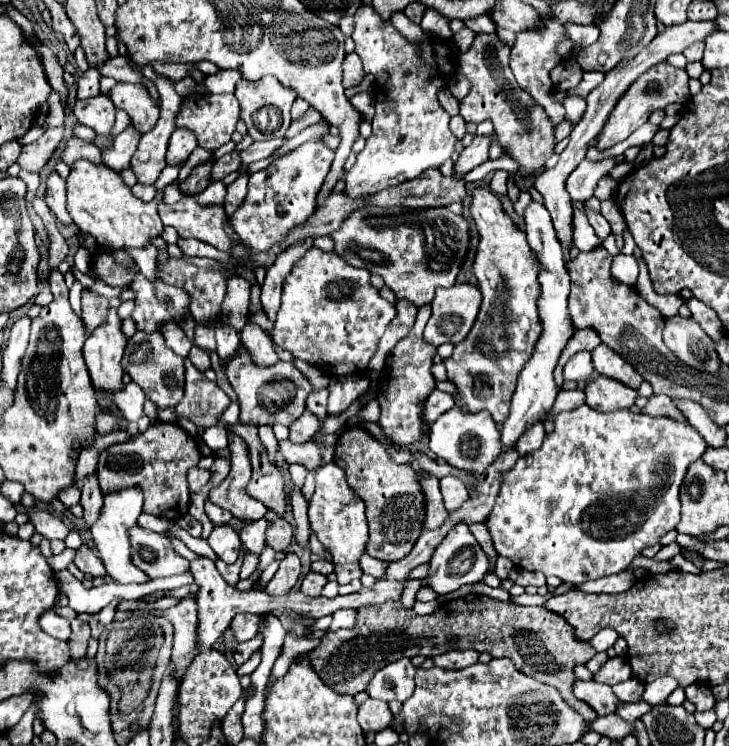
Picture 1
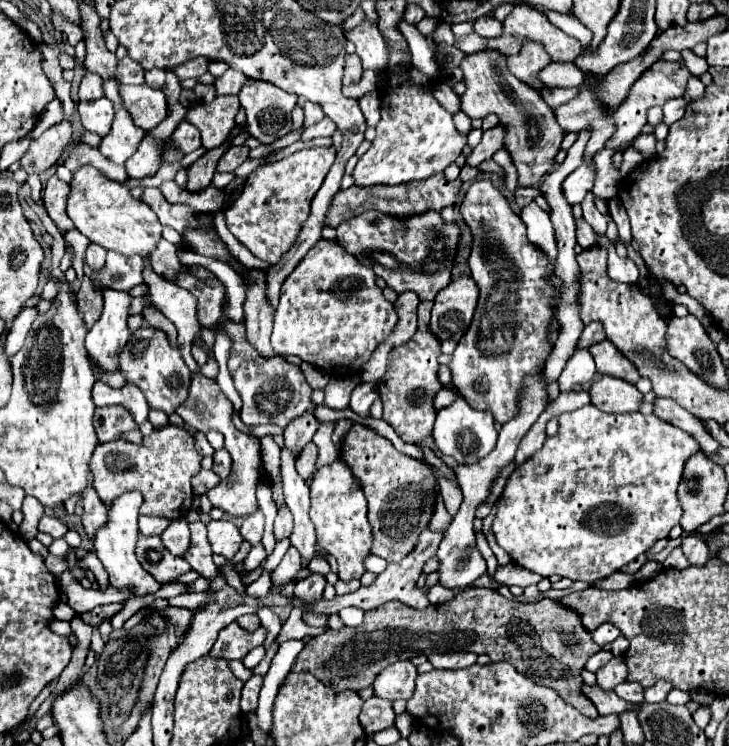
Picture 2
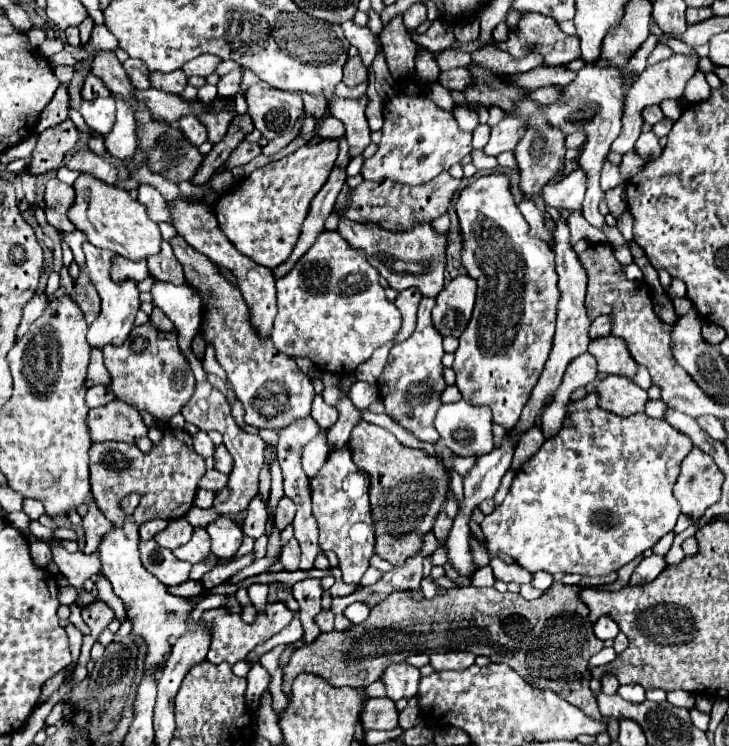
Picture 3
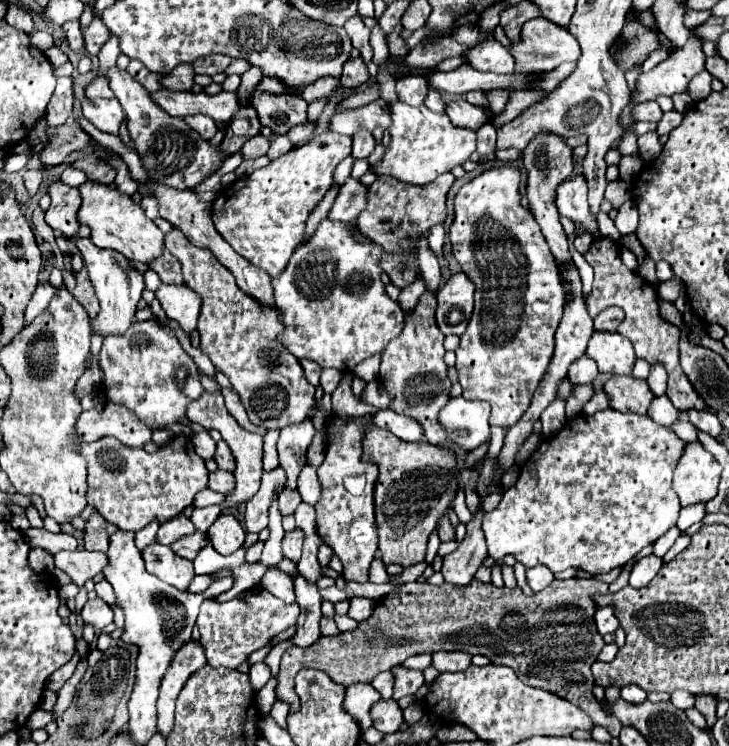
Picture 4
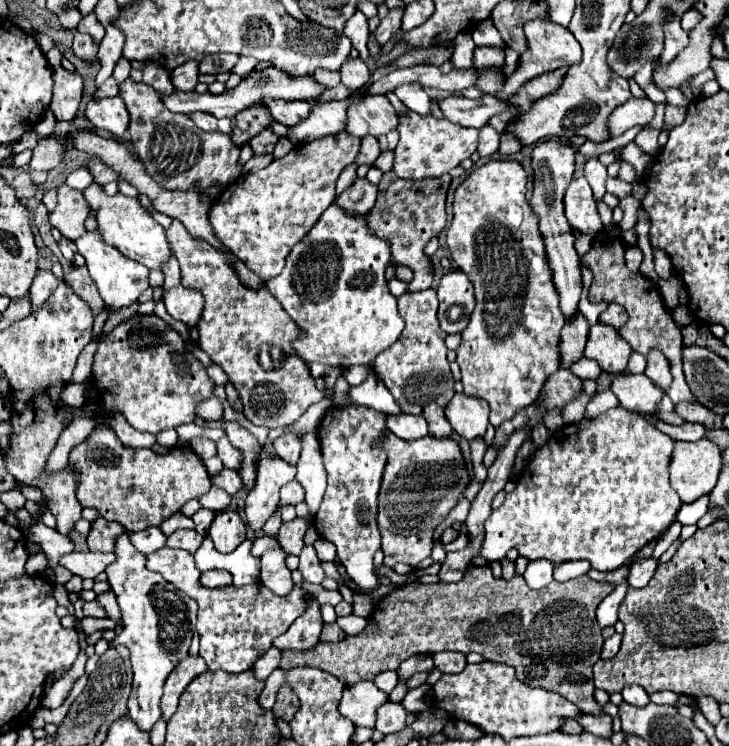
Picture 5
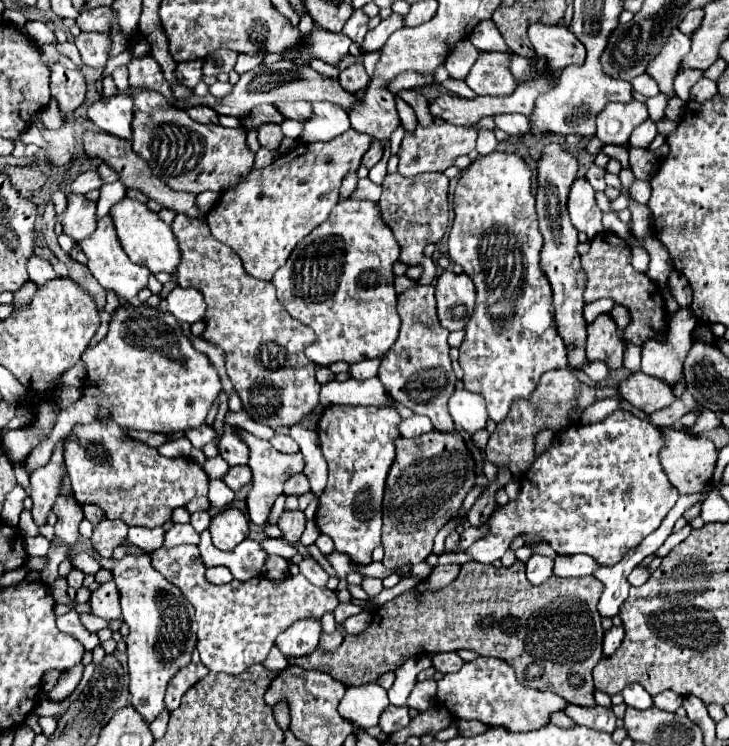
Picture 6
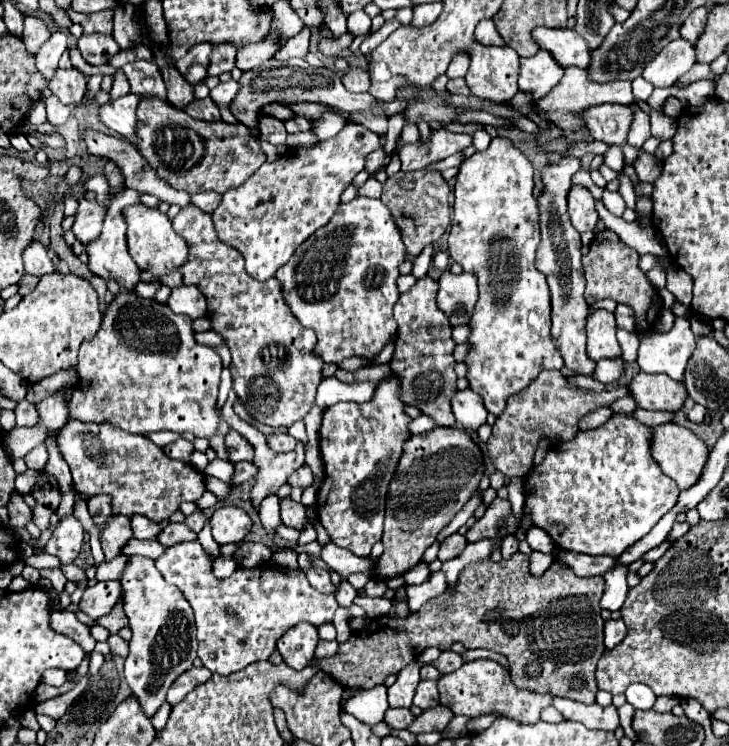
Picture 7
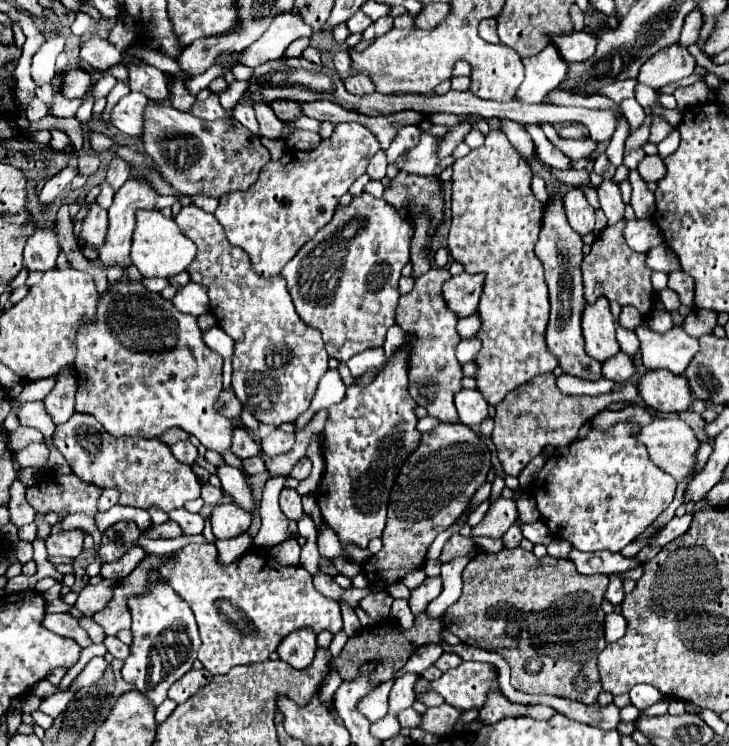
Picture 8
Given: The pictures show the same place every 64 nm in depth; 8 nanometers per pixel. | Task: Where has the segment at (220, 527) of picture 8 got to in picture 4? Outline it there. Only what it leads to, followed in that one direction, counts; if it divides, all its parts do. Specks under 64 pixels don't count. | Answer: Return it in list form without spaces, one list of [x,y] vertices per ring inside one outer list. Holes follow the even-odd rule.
[[[222,514],[218,516],[218,520],[208,528],[208,536],[212,542],[212,548],[222,554],[228,556],[232,552],[236,552],[242,542],[246,532],[242,530],[242,526],[238,524],[238,520],[232,514]]]

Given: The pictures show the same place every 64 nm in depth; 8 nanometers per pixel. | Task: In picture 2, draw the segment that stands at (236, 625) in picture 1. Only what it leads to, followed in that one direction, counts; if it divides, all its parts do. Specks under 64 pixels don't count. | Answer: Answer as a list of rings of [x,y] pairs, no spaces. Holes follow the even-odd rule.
[[[245,614],[236,620],[236,624],[238,624],[240,628],[244,628],[246,632],[254,632],[254,630],[260,626],[260,620],[257,614]]]

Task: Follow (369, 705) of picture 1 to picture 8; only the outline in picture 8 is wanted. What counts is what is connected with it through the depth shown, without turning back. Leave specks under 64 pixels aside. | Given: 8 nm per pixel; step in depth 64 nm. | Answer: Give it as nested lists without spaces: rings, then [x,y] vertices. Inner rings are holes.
[[[406,708],[398,712],[398,722],[402,728],[416,728],[420,724],[420,714],[414,708]]]

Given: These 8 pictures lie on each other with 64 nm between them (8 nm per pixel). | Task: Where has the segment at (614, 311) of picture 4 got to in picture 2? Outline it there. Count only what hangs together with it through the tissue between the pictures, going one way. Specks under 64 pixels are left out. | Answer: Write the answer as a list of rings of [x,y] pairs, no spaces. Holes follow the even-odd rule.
[[[590,322],[590,324],[584,326],[584,330],[582,330],[582,336],[580,336],[580,340],[578,340],[578,348],[590,348],[590,346],[602,342],[602,340],[604,340],[604,328],[602,328],[602,324]]]

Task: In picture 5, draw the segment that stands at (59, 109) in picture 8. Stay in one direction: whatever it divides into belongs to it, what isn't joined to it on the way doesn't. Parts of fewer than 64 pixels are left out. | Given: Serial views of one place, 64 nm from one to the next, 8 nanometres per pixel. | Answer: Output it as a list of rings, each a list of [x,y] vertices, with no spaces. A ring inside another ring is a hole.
[[[48,110],[48,112],[44,112],[44,114],[40,116],[40,120],[38,120],[38,124],[34,126],[34,132],[38,134],[38,138],[46,138],[46,136],[50,136],[50,132],[52,132],[52,128],[54,128],[54,124],[56,124],[56,120],[54,120],[54,116],[52,116],[52,112]]]

